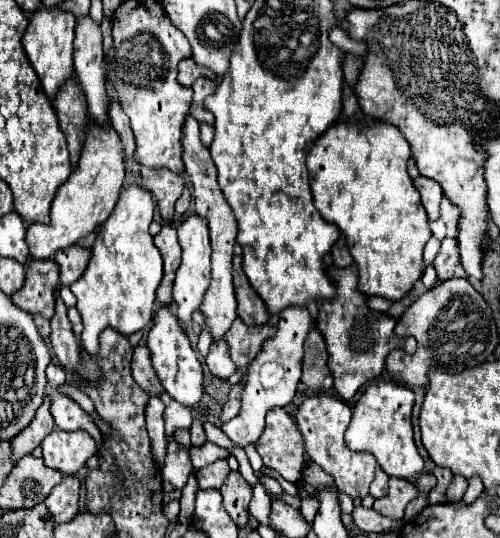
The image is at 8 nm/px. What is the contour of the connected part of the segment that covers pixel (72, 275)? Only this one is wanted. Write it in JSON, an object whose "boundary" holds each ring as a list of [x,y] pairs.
{"boundary":[[[73,245],[57,251],[55,261],[61,267],[61,285],[75,283],[85,273],[89,259],[91,259],[91,249],[81,245]]]}

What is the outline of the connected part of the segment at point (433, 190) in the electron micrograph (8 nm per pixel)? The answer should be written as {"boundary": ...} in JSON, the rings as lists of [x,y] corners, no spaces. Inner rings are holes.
{"boundary":[[[417,177],[415,187],[421,193],[421,203],[423,203],[427,215],[429,215],[429,221],[439,219],[439,203],[441,203],[441,197],[443,197],[439,183],[429,179],[429,177]]]}

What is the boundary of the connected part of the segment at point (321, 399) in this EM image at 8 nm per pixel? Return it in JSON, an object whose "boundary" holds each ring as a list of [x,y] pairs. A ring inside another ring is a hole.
{"boundary":[[[319,393],[307,397],[297,409],[297,425],[305,439],[305,451],[309,453],[311,461],[315,461],[325,473],[329,473],[339,491],[351,495],[353,499],[363,499],[369,493],[369,485],[373,481],[373,473],[377,469],[377,461],[369,453],[355,453],[349,451],[345,445],[345,429],[351,421],[351,407],[329,393]]]}

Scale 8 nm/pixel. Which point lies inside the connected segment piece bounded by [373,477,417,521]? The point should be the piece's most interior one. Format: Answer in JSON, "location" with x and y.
{"location":[401,491]}

